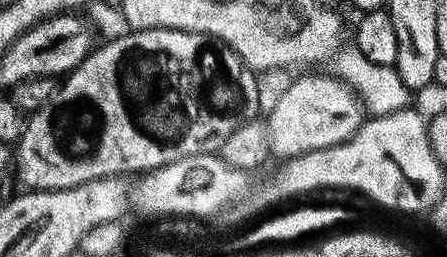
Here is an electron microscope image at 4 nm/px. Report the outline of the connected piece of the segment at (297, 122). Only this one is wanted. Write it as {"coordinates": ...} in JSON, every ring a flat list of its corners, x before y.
{"coordinates":[[302,73,295,83,286,87,286,92,274,103,270,111,270,119,265,120,266,136,270,142,271,152,279,155,282,161,293,159,295,155,303,155,309,151,319,151,351,139,364,122,364,110,355,90,348,84,335,78,333,74,314,75,318,73]]}

